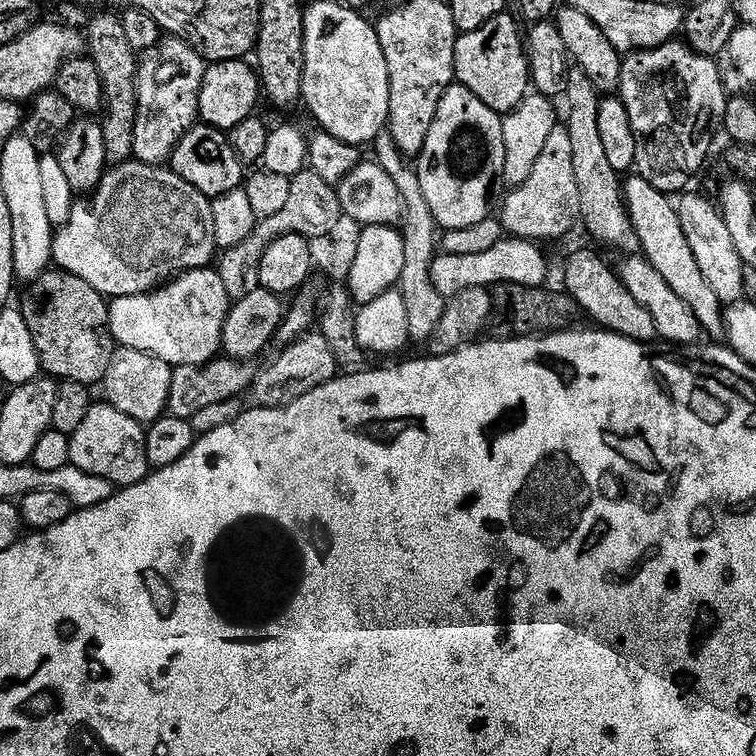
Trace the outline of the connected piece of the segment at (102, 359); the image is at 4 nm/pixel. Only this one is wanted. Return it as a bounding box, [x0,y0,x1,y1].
[18,270,117,386]

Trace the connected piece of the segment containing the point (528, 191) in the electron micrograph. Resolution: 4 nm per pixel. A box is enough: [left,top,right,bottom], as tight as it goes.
[498,126,581,242]

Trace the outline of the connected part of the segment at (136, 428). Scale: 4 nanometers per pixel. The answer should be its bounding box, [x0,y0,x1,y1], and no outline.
[69,402,150,489]

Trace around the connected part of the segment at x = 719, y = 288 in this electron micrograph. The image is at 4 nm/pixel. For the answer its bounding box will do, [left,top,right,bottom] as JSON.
[676,192,745,302]

